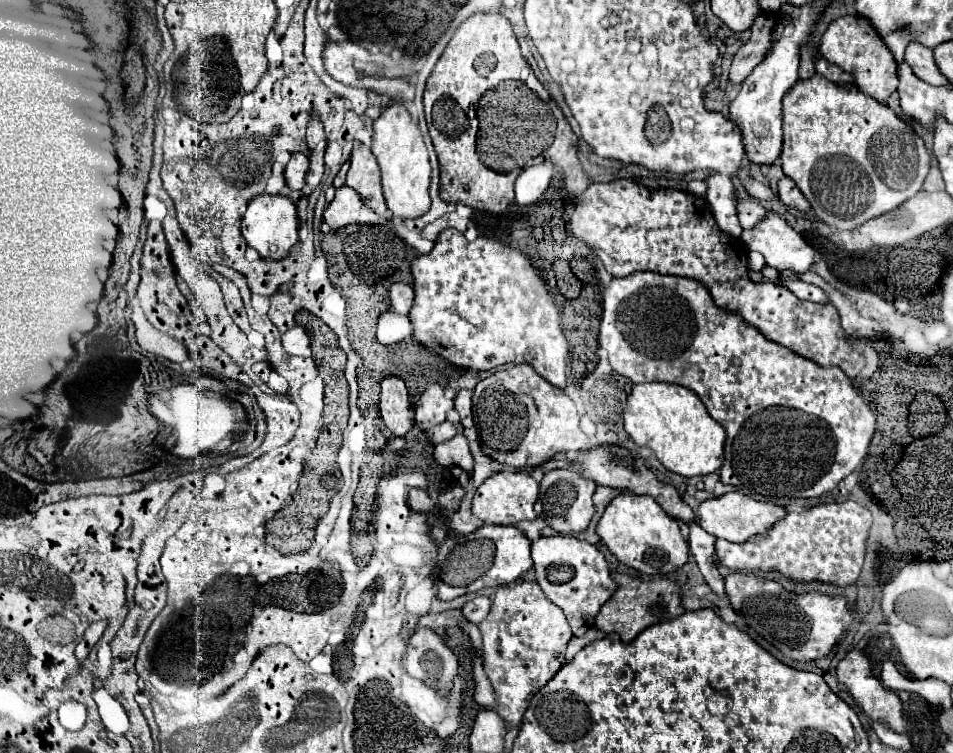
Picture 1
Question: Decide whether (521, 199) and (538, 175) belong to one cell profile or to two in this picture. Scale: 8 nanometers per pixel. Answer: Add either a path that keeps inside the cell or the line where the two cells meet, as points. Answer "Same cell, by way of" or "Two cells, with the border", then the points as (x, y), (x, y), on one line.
Same cell, by way of (531, 187)

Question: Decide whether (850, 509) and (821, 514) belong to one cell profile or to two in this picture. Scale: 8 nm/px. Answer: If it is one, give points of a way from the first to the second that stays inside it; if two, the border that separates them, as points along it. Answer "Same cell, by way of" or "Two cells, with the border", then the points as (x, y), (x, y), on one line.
Same cell, by way of (834, 516)

